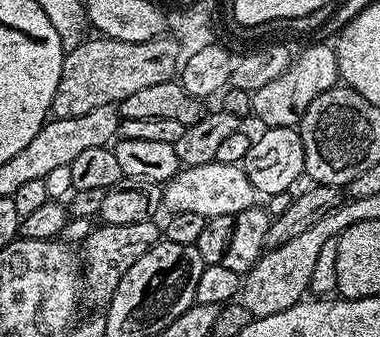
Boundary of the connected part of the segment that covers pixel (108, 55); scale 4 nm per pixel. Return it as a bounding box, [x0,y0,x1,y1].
[51,37,181,119]

